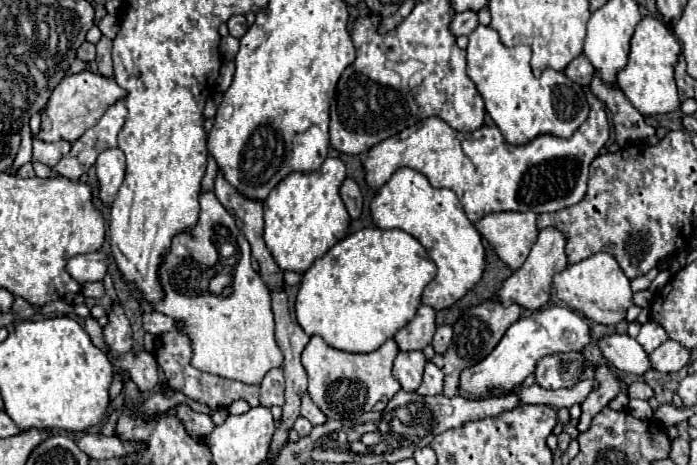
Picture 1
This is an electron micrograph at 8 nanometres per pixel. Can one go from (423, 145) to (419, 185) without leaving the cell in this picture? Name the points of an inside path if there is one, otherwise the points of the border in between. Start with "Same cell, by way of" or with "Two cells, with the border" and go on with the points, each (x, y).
Two cells, with the border (375, 192), (383, 184), (386, 184), (399, 168), (409, 167), (424, 174), (429, 179), (433, 188), (448, 188), (455, 192), (466, 214)

